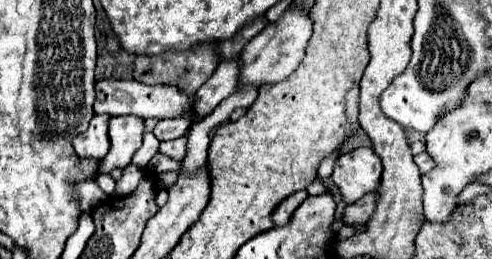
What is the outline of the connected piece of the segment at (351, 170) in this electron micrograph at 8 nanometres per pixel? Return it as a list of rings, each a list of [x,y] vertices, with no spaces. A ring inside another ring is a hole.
[[[357,148],[337,158],[331,178],[337,184],[343,200],[353,204],[379,188],[381,172],[383,166],[377,154],[371,148]]]

